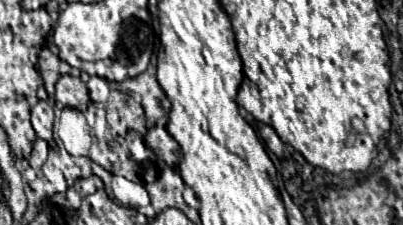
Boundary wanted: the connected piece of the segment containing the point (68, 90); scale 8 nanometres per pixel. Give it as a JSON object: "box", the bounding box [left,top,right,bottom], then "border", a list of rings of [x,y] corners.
{"box":[55,75,89,111],"border":[[[63,75],[55,85],[55,99],[65,107],[85,111],[89,105],[87,85],[75,75]]]}

